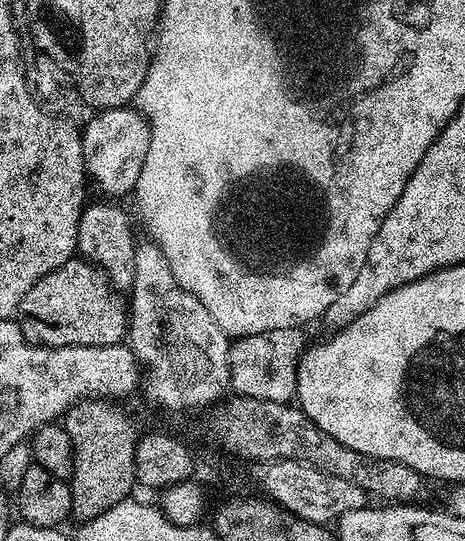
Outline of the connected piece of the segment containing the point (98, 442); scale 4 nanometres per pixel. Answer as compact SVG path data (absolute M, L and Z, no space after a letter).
M86 399L77 402L69 408L68 413L63 418L63 424L67 435L71 435L71 447L75 455L75 467L73 476L69 478L69 489L73 492L73 512L74 518L78 522L84 523L103 515L115 503L126 500L129 493L137 485L137 476L135 475L135 447L139 430L133 426L133 421L129 418L129 413L118 402L113 399Z

